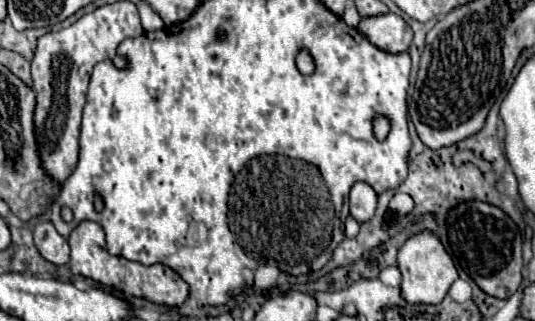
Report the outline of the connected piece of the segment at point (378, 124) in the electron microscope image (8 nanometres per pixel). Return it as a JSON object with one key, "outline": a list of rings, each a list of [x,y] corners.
{"outline":[[[375,116],[375,118],[373,118],[373,132],[375,132],[377,140],[387,138],[387,134],[389,134],[389,126],[391,126],[391,122],[389,122],[387,116]]]}

